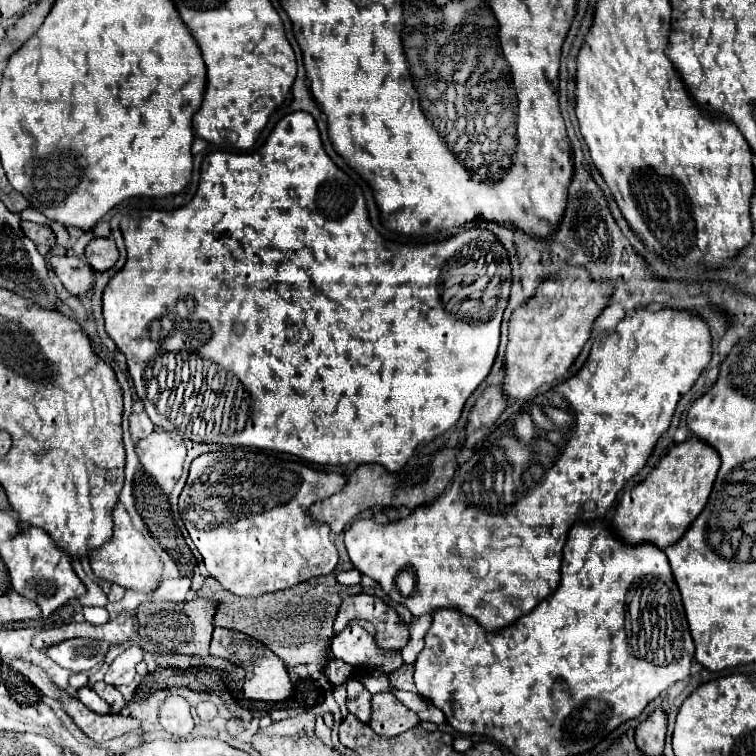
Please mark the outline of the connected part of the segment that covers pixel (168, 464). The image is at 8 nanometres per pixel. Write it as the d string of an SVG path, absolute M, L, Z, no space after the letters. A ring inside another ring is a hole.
M153 431L149 437L137 441L135 453L143 465L143 469L167 489L173 491L177 479L181 477L183 461L185 461L185 445L175 441L165 431ZM171 481L171 483L169 483Z

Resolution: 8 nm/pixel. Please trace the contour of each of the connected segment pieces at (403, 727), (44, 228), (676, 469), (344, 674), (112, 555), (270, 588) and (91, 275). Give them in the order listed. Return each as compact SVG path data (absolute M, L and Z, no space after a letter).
M393 691L374 694L371 709L373 715L369 726L375 733L384 737L395 737L419 723L417 713L407 709Z
M21 221L23 233L35 243L35 245L55 245L55 233L51 231L49 225L39 225L39 223L27 223Z
M695 437L673 445L643 483L623 491L611 521L615 533L631 545L651 541L659 549L665 549L667 545L677 543L695 517L703 511L717 471L719 453L715 453L711 445L703 445L703 441Z
M331 659L325 669L327 669L327 677L329 677L329 681L333 685L341 685L345 679L349 679L349 677L355 675L355 667L345 665L339 659Z
M117 503L117 507L113 509L113 521L115 521L115 527L113 527L111 543L107 543L101 549L95 549L95 551L89 553L89 563L91 563L93 573L99 579L109 581L109 583L117 583L117 585L121 585L129 591L153 593L161 583L161 573L163 573L161 559L149 547L145 537L133 527L131 517L121 503Z
M231 447L231 451L213 451L213 453L203 453L197 459L193 459L191 469L189 469L189 477L187 483L181 491L179 497L179 513L181 519L189 531L189 537L193 539L197 551L203 557L203 563L209 571L209 575L213 579L217 579L227 591L241 595L241 597L257 597L257 595L265 595L265 593L273 593L277 589L287 589L293 587L301 581L307 581L311 577L319 577L319 575L329 575L331 571L335 571L337 567L337 549L331 541L331 529L329 525L323 525L319 521L313 521L313 517L309 517L309 507L315 501L323 501L335 493L339 493L343 487L347 485L345 475L341 473L327 473L327 471L317 471L317 469L303 469L303 461L299 461L297 457L285 455L285 453L271 453L271 451L263 451L263 449L243 449L243 447Z
M53 257L51 265L71 295L85 297L91 291L95 283L95 271L85 261L77 257Z

